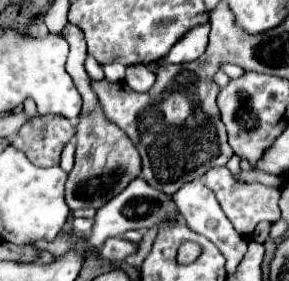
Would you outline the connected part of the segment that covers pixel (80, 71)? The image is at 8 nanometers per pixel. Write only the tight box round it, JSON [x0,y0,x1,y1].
[64,24,142,210]

